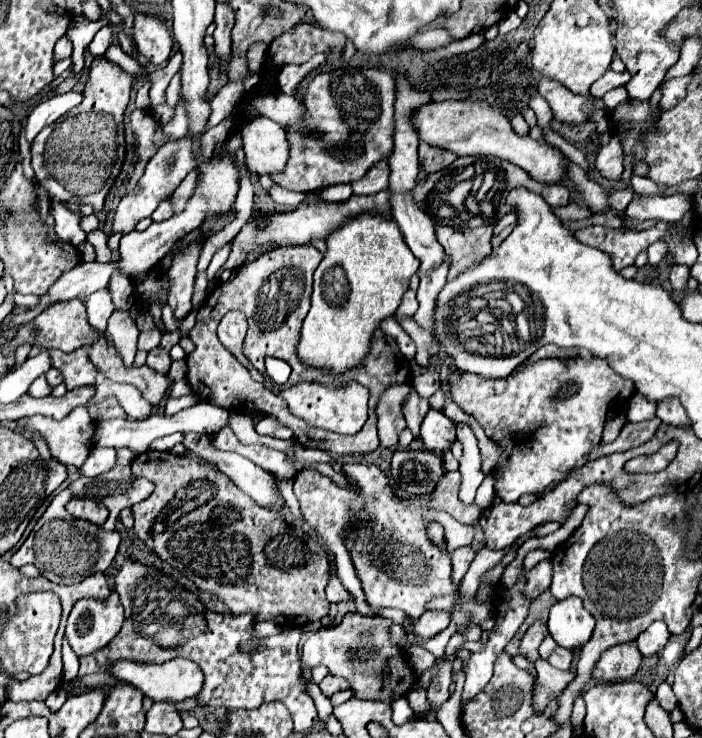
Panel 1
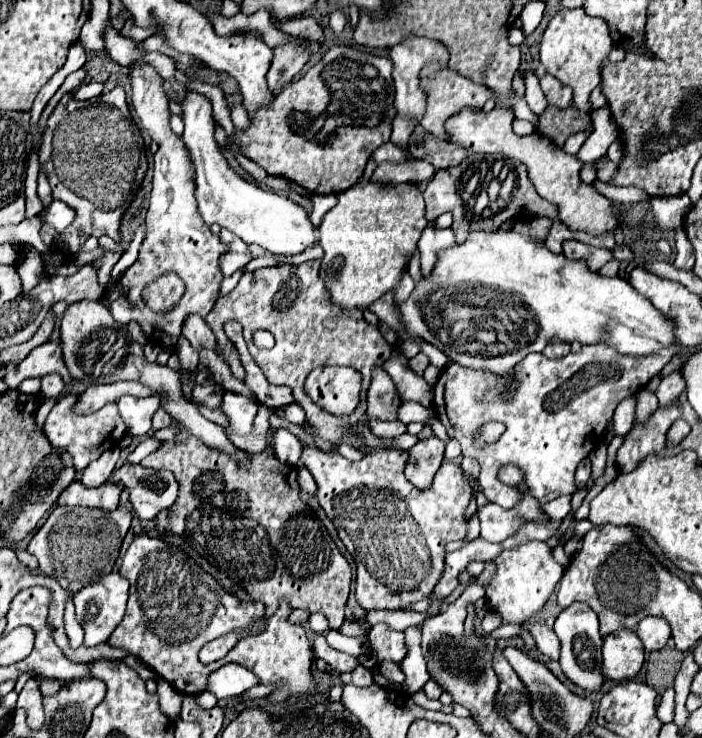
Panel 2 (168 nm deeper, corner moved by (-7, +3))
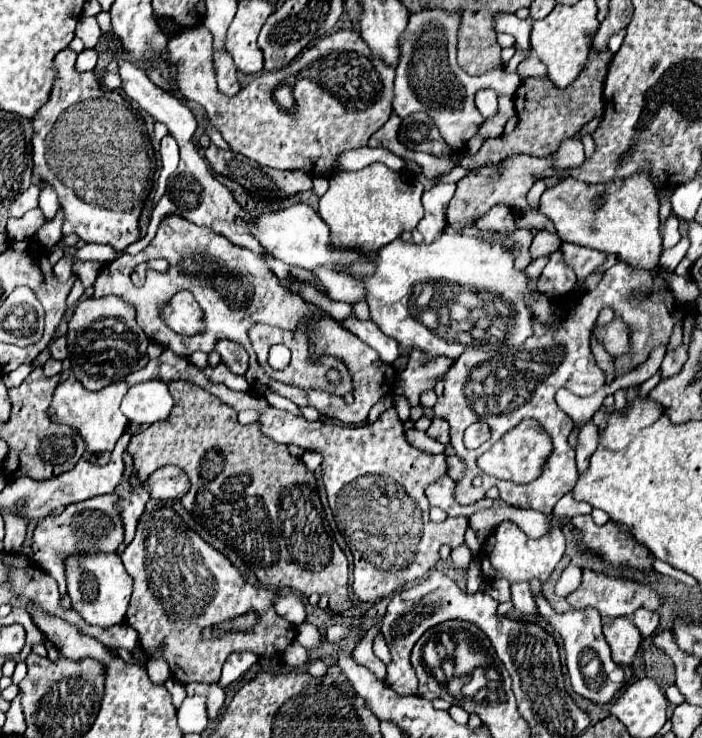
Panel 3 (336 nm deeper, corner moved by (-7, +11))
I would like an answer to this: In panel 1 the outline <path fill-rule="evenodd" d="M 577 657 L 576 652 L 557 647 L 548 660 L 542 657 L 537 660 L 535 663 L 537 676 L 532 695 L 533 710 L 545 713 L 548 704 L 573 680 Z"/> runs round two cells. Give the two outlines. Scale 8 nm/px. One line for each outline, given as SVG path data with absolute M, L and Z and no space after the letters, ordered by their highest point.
M557 647L553 650L547 662L558 670L569 671L575 665L577 657L578 654L576 652L567 648Z
M542 657L535 663L535 671L537 676L532 695L533 710L545 713L548 704L573 680L576 671L574 666L569 671L558 670Z

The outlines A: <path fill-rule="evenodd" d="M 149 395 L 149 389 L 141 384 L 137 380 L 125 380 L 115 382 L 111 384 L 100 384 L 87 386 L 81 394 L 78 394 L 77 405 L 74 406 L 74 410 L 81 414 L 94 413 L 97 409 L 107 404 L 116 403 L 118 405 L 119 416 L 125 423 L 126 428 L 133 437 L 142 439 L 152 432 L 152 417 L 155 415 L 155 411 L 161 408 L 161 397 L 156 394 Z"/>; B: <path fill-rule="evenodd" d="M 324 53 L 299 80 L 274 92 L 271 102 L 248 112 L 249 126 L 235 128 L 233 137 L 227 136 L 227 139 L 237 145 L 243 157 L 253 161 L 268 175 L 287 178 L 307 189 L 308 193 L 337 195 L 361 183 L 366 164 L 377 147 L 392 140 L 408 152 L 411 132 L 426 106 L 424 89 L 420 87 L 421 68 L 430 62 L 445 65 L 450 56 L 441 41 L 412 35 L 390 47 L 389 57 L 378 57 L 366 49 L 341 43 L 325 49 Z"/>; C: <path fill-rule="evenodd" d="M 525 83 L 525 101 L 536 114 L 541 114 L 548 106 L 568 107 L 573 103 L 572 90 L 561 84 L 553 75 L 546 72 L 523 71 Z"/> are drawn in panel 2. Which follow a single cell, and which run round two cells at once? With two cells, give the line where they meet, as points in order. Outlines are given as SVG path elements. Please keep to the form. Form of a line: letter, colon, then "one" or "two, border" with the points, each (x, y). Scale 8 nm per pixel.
A: two, border (148, 396), (140, 397), (125, 394), (115, 402)
B: two, border (389, 57), (396, 110), (390, 139)
C: two, border (540, 75), (539, 85), (548, 105)

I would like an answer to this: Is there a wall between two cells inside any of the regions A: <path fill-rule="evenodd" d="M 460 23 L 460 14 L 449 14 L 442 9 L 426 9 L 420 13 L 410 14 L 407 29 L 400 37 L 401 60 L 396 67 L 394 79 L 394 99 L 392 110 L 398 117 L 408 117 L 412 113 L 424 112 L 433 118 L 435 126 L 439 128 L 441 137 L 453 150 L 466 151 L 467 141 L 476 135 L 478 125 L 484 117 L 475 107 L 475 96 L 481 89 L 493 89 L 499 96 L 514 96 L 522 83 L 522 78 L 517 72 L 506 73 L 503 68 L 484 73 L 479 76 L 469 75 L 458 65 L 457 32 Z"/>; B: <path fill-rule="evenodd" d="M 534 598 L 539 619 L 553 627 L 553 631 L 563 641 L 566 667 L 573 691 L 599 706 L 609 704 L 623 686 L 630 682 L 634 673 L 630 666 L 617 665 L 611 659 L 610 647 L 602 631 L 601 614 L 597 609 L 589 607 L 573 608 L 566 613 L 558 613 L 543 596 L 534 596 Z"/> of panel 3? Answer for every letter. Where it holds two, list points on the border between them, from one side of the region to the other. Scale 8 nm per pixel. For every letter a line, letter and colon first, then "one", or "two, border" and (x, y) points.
A: one
B: one

